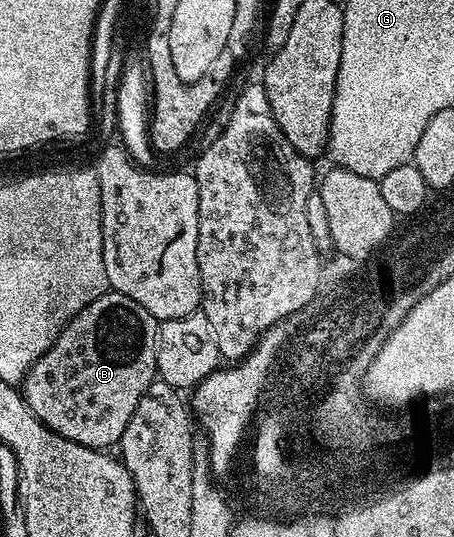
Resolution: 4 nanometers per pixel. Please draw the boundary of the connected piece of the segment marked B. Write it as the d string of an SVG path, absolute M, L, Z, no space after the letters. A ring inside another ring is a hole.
M110 290L102 294L96 300L92 300L92 304L85 306L84 309L63 328L58 339L54 341L54 346L48 348L48 352L44 352L44 356L40 356L34 361L33 368L29 370L20 383L22 398L28 404L28 408L32 413L35 414L44 425L48 428L52 428L52 432L56 432L76 444L90 446L93 450L105 451L107 448L117 447L124 436L124 428L128 428L128 420L132 420L132 412L136 412L136 404L140 404L140 396L144 396L146 389L156 380L158 373L156 352L158 351L159 325L159 319L154 318L152 312L148 312L148 308L140 308L140 304L136 304L136 300L128 300L128 296L124 296L115 290Z

